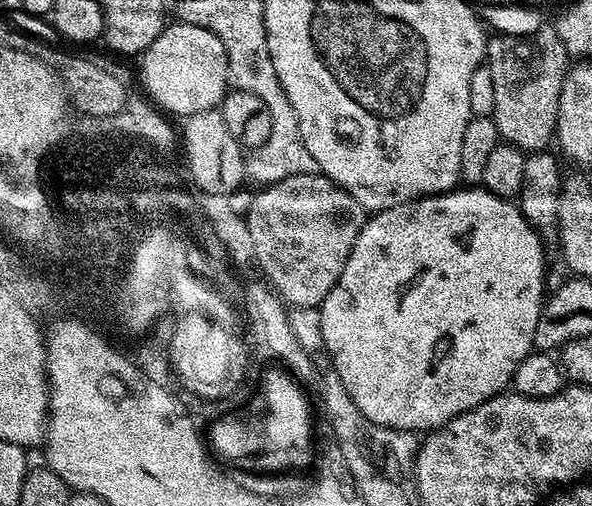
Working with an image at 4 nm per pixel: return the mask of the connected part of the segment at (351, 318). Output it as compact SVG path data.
M457 188L447 194L415 198L413 202L375 211L358 232L358 240L354 240L354 248L350 248L342 276L338 276L338 284L330 288L326 300L318 308L324 350L336 369L335 377L343 383L352 402L358 404L362 414L374 420L374 424L395 430L431 432L454 420L462 412L478 408L478 404L490 400L496 394L505 393L512 385L518 364L522 364L522 360L533 353L534 332L538 328L540 312L546 301L546 269L544 270L541 241L543 239L539 231L529 225L515 201L494 196L494 192L483 188Z

